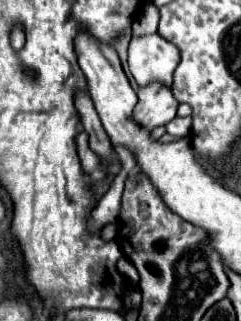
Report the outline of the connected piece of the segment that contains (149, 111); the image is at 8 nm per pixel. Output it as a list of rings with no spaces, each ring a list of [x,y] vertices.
[[[153,82],[147,88],[139,88],[137,96],[139,104],[133,110],[133,120],[137,120],[141,128],[153,130],[157,126],[165,126],[177,116],[179,102],[173,100],[169,88],[163,88],[161,84]]]

